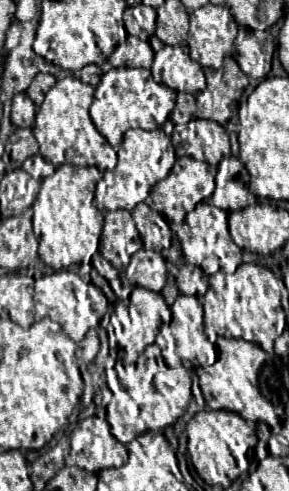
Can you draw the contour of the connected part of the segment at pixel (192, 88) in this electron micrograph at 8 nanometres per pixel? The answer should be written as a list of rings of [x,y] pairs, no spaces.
[[[165,45],[151,65],[153,79],[171,87],[173,91],[199,93],[205,89],[205,75],[199,63],[189,57],[185,45]]]

